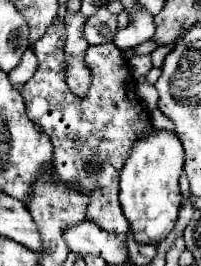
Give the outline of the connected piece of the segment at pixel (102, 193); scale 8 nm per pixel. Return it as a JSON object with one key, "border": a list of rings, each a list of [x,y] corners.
{"border":[[[56,18],[46,34],[32,44],[38,70],[22,90],[26,112],[52,140],[54,170],[58,176],[90,196],[86,218],[108,232],[122,234],[128,232],[130,226],[118,202],[118,176],[134,140],[154,130],[150,114],[138,100],[136,80],[114,42],[88,48],[86,62],[92,68],[92,88],[84,100],[74,96],[64,82],[64,42],[64,20]]]}

